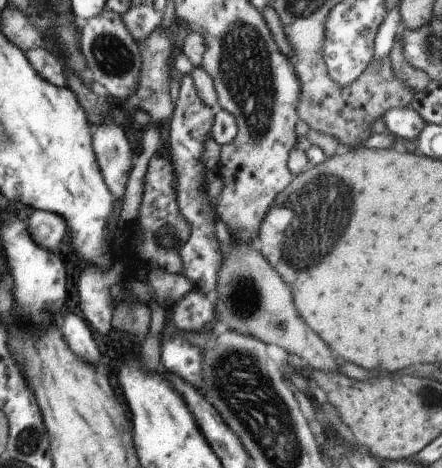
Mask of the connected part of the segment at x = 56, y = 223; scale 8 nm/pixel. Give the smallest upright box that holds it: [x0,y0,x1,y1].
[28,210,66,252]

